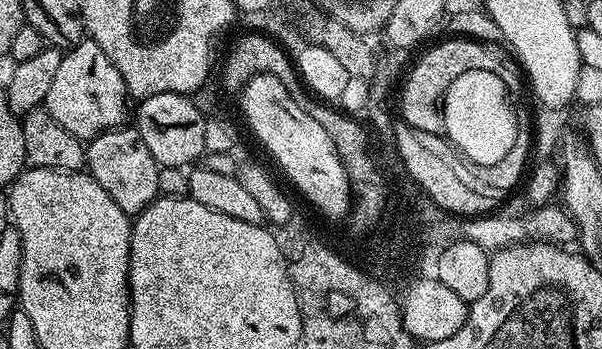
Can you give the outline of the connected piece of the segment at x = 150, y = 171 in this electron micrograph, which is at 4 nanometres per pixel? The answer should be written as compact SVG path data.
M136 126L113 127L88 140L85 167L88 175L99 181L103 189L107 189L111 201L115 201L115 205L119 205L119 209L123 209L130 217L136 217L142 211L146 211L153 200L158 198L161 167L155 161L155 157L151 157L151 149L147 149Z

